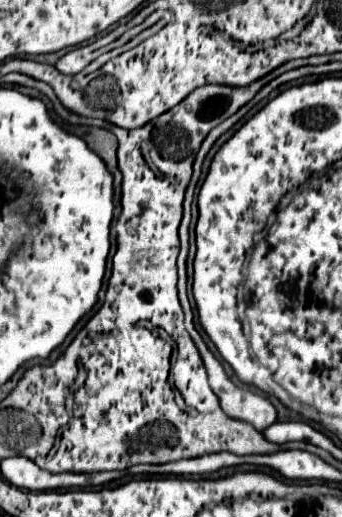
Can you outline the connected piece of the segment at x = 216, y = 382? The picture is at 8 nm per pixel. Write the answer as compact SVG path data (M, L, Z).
M185 210L183 218L181 218L181 224L179 224L179 244L181 244L181 250L179 250L179 258L177 258L177 272L179 272L177 290L179 290L179 302L181 302L181 308L183 308L183 314L185 314L185 328L187 328L189 336L193 338L195 346L199 348L199 354L201 354L201 358L203 358L203 362L205 362L205 368L207 368L209 386L211 386L211 390L217 394L223 412L229 414L229 418L233 418L233 420L247 420L249 424L253 424L253 428L263 430L263 428L267 428L267 426L271 426L271 424L275 422L275 418L277 418L275 408L271 406L271 402L269 402L265 396L261 396L261 394L253 394L253 392L249 392L249 390L241 390L241 388L237 388L237 386L227 378L227 374L223 372L223 366L221 366L221 364L215 360L215 356L207 350L207 346L205 346L201 334L197 332L197 328L195 328L195 324L193 324L193 310L191 310L191 306L189 306L189 300L187 300L187 288L185 288L185 286L187 286L187 270L185 270L185 262L187 262L187 252L189 252L189 222L191 222L191 214L189 214L189 210Z

